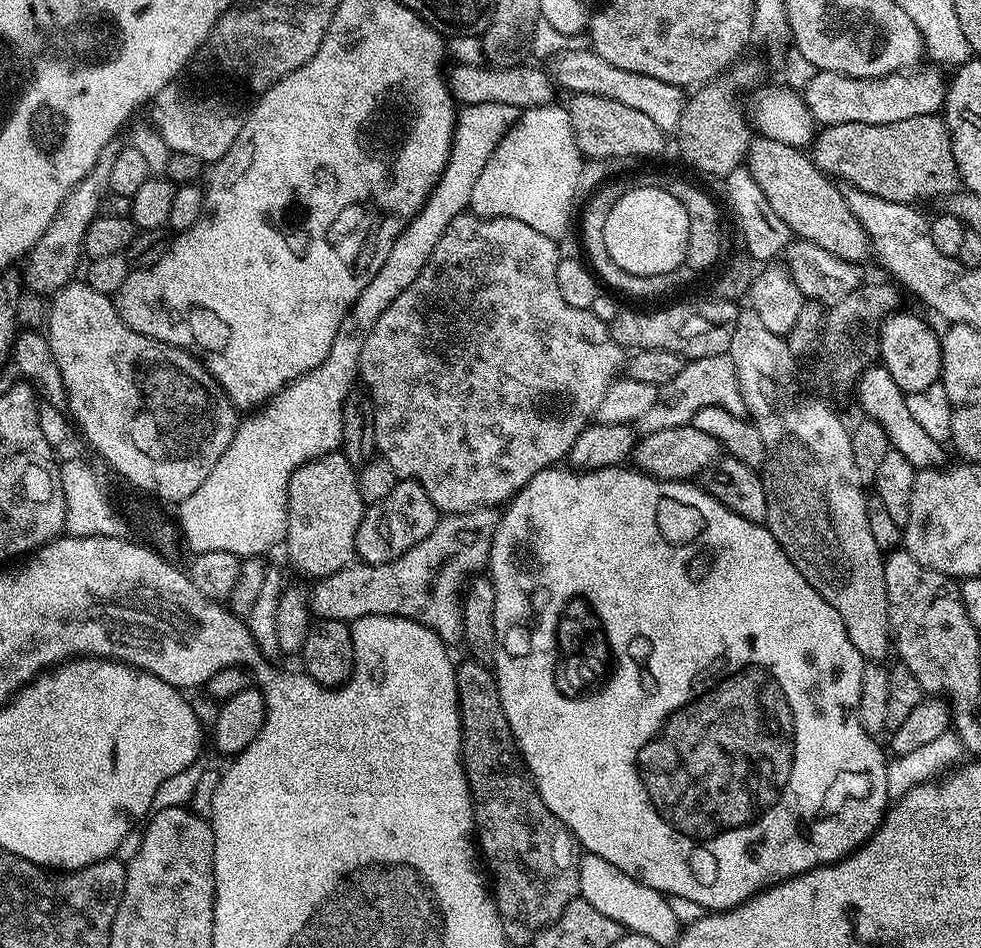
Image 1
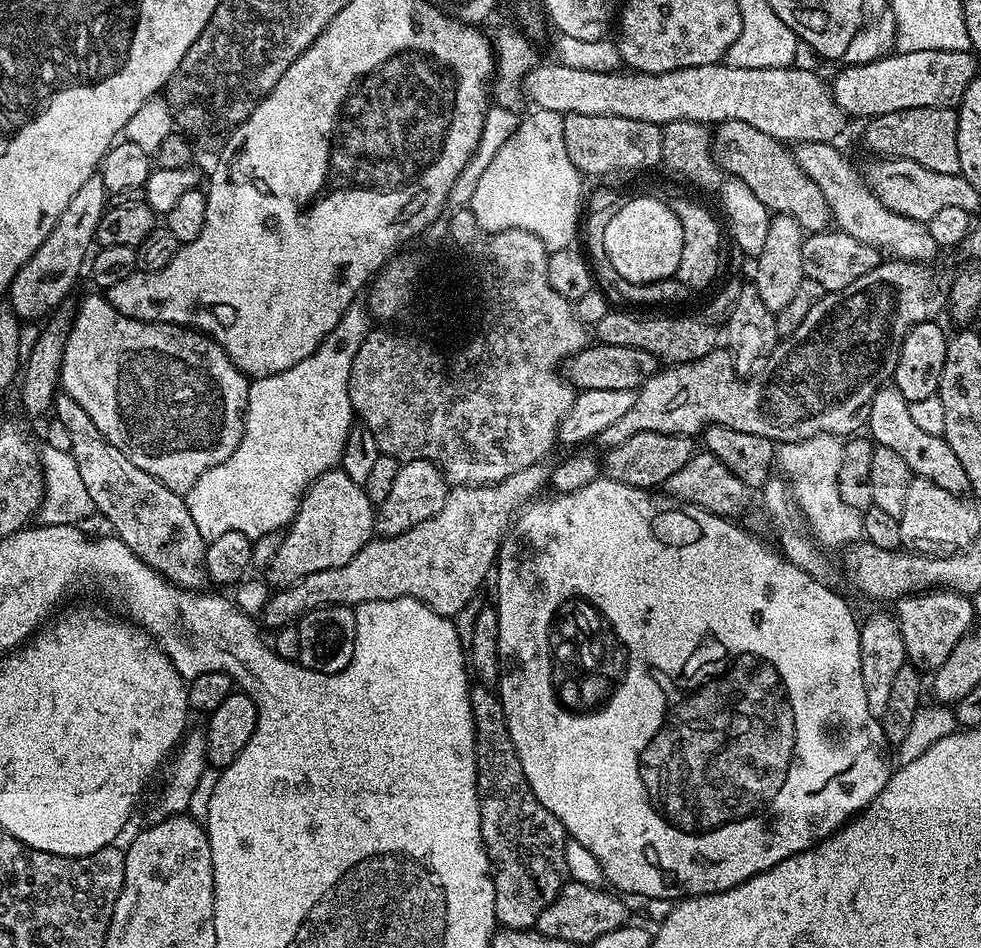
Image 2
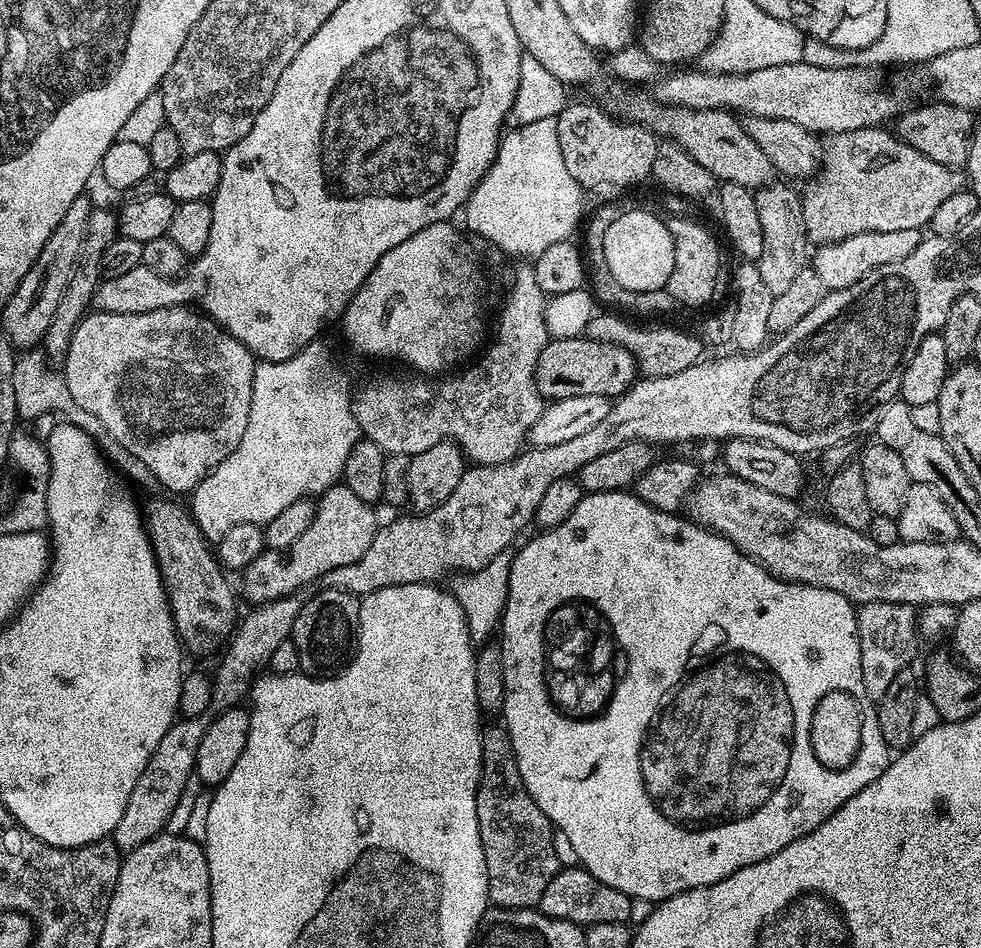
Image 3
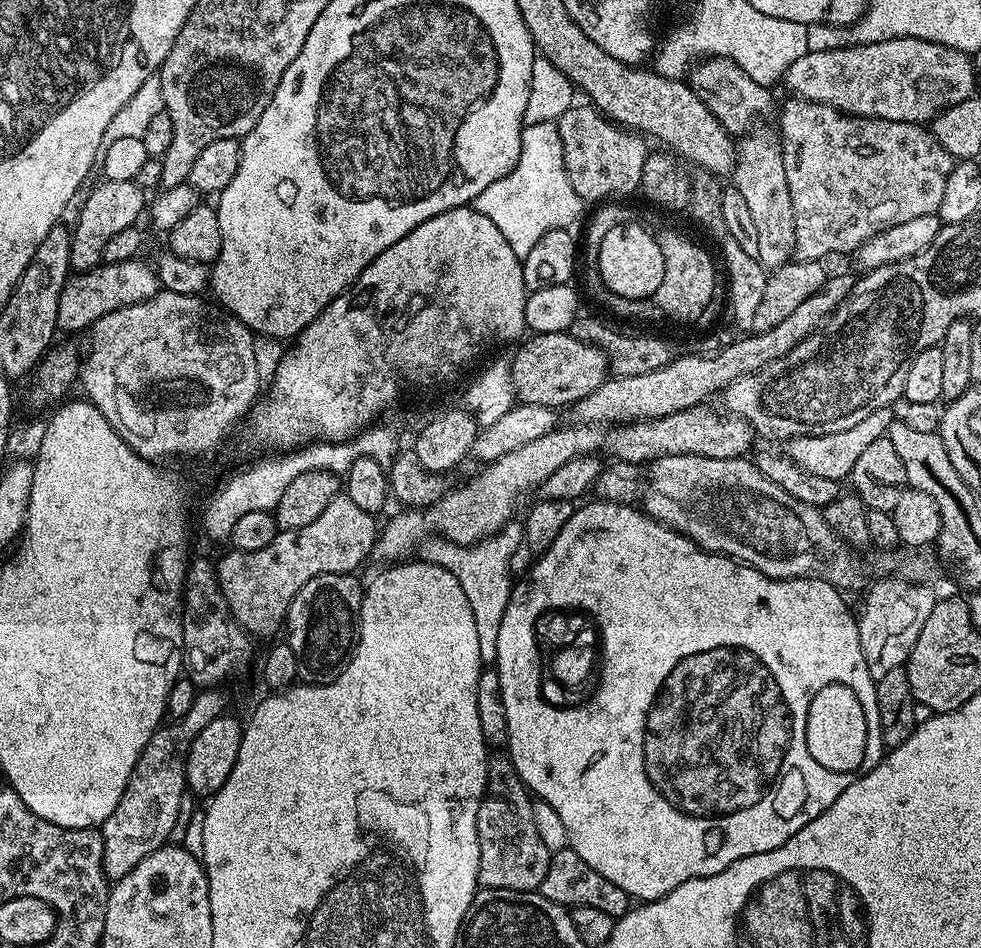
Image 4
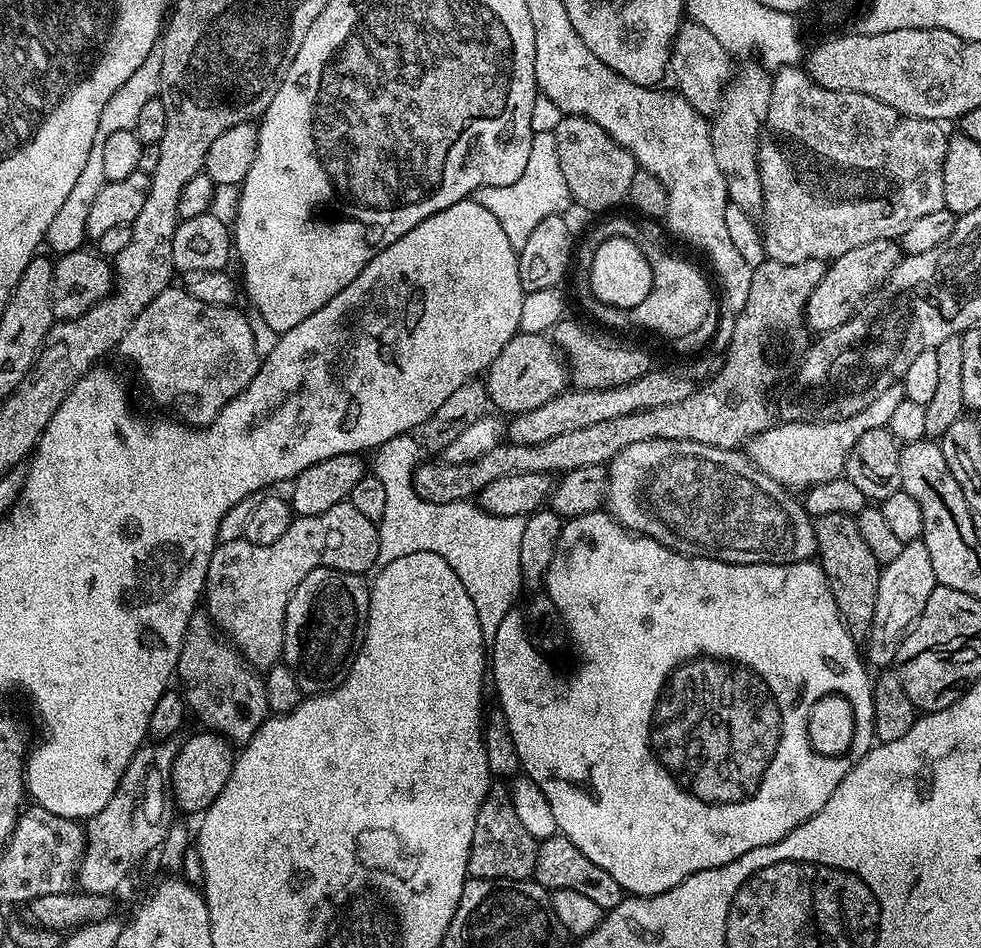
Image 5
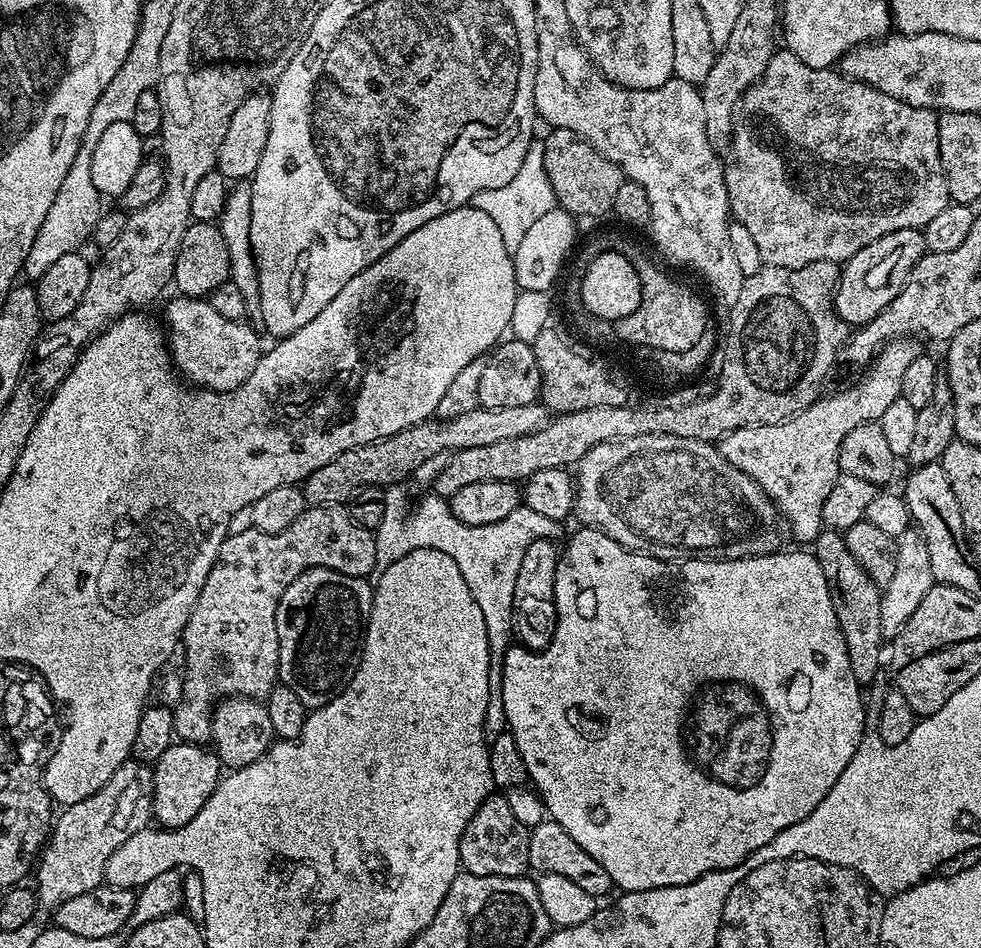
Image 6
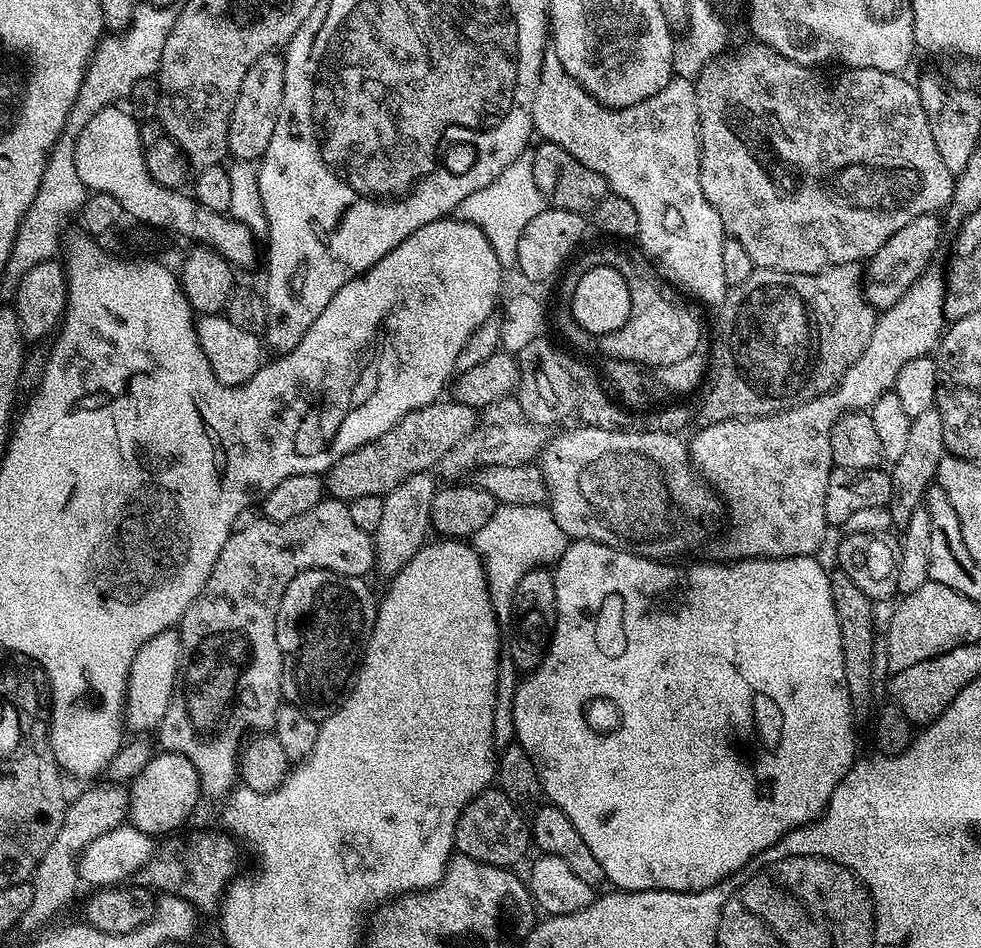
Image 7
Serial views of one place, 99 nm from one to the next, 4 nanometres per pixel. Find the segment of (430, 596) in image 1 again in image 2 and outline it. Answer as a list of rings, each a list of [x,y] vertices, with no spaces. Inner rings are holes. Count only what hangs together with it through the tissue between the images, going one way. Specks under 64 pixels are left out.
[[[541,462],[534,466],[526,466],[526,470],[518,470],[518,474],[510,474],[510,478],[497,484],[453,487],[446,498],[446,506],[442,506],[438,514],[426,518],[426,522],[418,522],[418,526],[406,530],[406,534],[373,538],[366,547],[358,550],[358,554],[354,554],[354,558],[350,558],[350,562],[346,562],[346,566],[306,574],[306,578],[273,591],[262,613],[263,627],[279,630],[295,625],[305,612],[327,604],[355,606],[396,598],[414,598],[421,600],[438,614],[449,618],[459,616],[463,608],[473,603],[472,599],[475,598],[476,591],[483,586],[484,579],[487,576],[489,579],[496,563],[496,556],[500,553],[500,544],[508,535],[516,517],[543,493],[540,492],[543,488],[549,487],[552,468],[546,465],[547,463]]]

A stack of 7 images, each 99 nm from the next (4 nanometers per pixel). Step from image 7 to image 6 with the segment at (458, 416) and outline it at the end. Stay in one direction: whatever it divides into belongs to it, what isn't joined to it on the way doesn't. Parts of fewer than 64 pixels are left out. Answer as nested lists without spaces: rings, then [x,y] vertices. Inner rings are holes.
[[[537,402],[526,406],[497,408],[477,406],[466,414],[458,414],[458,418],[423,420],[422,423],[406,430],[398,430],[398,434],[390,434],[386,438],[372,440],[362,446],[354,446],[354,450],[346,450],[338,454],[338,458],[318,466],[318,470],[314,470],[302,482],[304,498],[309,505],[317,508],[344,506],[359,488],[385,489],[390,484],[404,484],[407,476],[409,479],[416,473],[418,466],[422,466],[422,462],[427,462],[429,458],[434,458],[434,454],[451,454],[463,448],[504,442],[506,438],[522,438],[526,434],[542,430],[549,419],[548,409]]]

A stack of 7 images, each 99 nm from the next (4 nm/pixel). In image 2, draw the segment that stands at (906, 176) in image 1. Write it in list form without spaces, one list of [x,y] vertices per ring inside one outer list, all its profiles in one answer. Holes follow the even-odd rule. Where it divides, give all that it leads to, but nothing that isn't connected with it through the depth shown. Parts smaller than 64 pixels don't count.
[[[922,106],[910,110],[898,110],[894,114],[882,114],[867,121],[864,144],[880,158],[913,160],[926,170],[938,170],[938,174],[960,175],[958,162],[958,118],[956,108]]]

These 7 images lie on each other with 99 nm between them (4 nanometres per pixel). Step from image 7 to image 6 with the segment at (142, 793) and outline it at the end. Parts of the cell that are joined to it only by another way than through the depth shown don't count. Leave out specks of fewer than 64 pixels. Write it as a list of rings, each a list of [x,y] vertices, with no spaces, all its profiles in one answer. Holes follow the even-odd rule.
[[[173,742],[154,763],[152,814],[161,828],[175,830],[186,826],[186,822],[190,822],[194,814],[206,806],[210,794],[214,794],[222,779],[222,765],[216,752],[203,743],[191,743]]]

